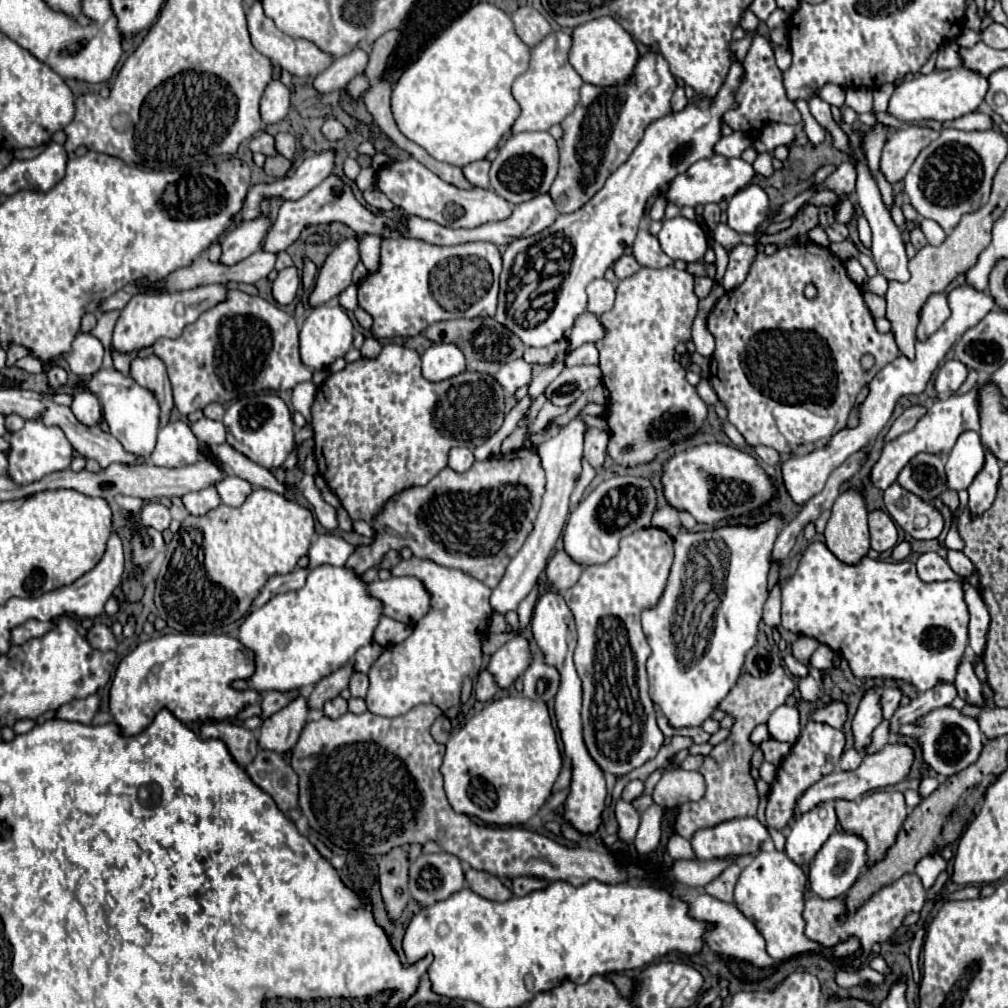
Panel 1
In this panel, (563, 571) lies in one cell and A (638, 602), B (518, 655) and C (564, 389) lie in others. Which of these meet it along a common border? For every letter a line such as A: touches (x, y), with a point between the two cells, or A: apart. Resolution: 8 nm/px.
A: touches (575, 582)
B: apart
C: apart

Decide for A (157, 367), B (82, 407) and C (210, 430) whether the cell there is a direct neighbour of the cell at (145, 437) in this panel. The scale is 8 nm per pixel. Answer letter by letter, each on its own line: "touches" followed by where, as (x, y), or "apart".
A: touches (152, 392)
B: touches (97, 397)
C: apart

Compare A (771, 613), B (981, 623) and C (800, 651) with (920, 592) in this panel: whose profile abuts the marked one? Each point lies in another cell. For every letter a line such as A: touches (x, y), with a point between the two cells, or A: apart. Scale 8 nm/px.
A: touches (780, 605)
B: touches (969, 615)
C: touches (810, 636)

